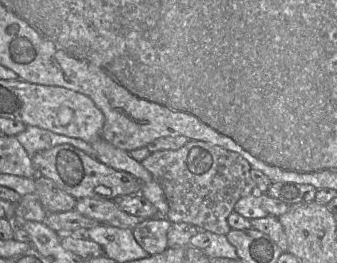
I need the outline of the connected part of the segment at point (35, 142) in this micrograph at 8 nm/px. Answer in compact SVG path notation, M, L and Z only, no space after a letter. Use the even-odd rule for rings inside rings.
M27 126L16 137L31 157L38 151L49 149L60 144L73 145L87 155L95 157L95 151L90 143L78 138L59 135L36 126Z

